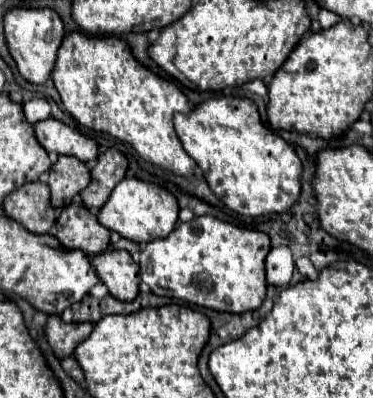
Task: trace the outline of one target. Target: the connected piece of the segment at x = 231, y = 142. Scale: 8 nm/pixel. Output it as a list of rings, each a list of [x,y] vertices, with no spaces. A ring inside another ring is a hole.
[[[218,96],[200,102],[188,114],[174,114],[174,128],[184,150],[196,160],[212,192],[234,212],[244,216],[262,216],[268,212],[286,212],[300,198],[300,174],[302,162],[294,148],[280,138],[260,118],[256,104],[248,98]]]

